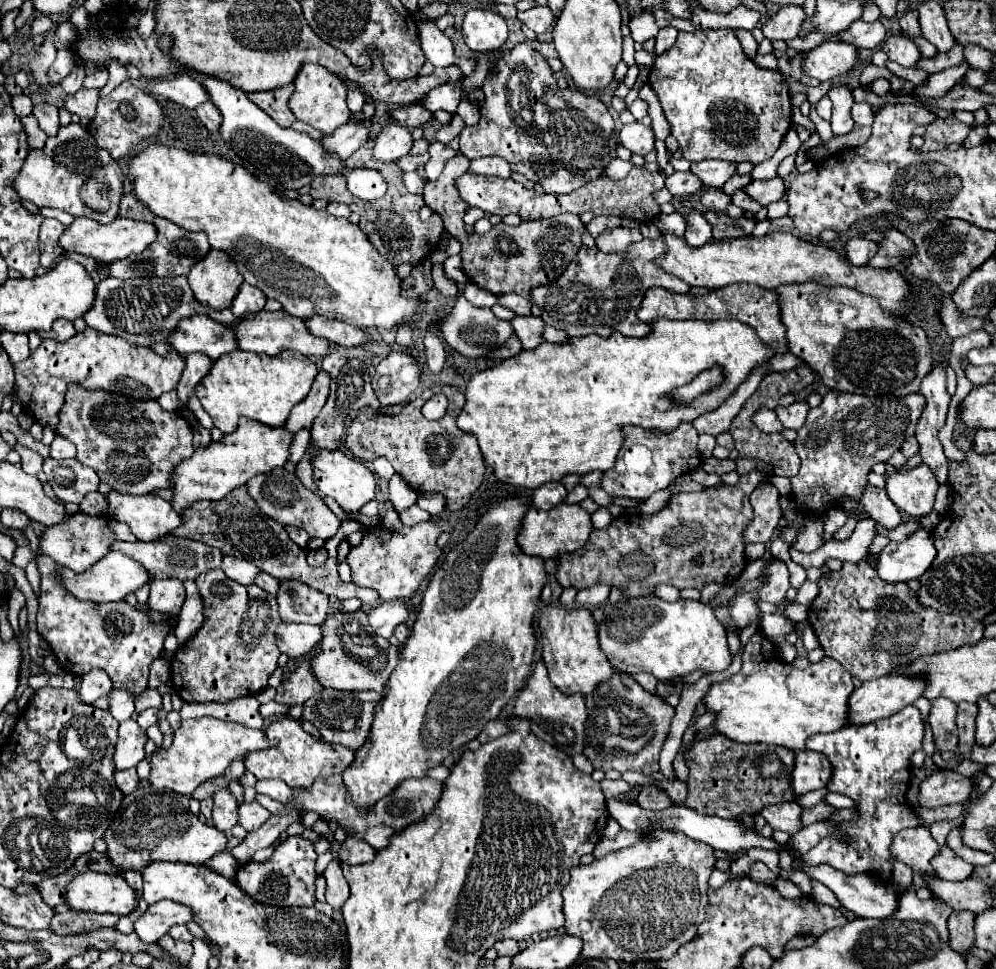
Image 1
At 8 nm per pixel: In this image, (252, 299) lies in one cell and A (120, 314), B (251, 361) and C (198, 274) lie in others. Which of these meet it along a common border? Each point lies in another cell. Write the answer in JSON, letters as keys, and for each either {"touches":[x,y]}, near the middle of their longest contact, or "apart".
{"A":{"touches":[233,312]},"B":"apart","C":{"touches":[236,294]}}

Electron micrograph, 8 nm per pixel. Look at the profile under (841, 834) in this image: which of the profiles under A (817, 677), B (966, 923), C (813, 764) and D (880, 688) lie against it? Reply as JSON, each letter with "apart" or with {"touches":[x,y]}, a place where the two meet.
{"A":{"touches":[821,732]},"B":"apart","C":{"touches":[825,759]},"D":{"touches":[881,718]}}

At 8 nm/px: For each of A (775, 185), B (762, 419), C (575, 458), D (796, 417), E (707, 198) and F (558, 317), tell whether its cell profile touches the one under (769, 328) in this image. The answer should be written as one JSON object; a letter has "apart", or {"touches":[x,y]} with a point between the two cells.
{"A":"apart","B":"apart","C":{"touches":[720,318]},"D":"apart","E":"apart","F":{"touches":[644,295]}}

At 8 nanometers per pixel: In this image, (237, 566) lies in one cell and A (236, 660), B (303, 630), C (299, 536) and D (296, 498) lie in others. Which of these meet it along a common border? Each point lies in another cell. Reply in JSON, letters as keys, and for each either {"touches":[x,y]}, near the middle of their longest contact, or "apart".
{"A":{"touches":[234,580]},"B":"apart","C":"apart","D":"apart"}

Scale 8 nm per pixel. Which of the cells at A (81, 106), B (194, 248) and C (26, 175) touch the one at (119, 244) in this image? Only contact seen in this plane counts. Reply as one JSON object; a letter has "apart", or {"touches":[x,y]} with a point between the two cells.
{"A":"apart","B":{"touches":[147,246]},"C":{"touches":[96,220]}}

